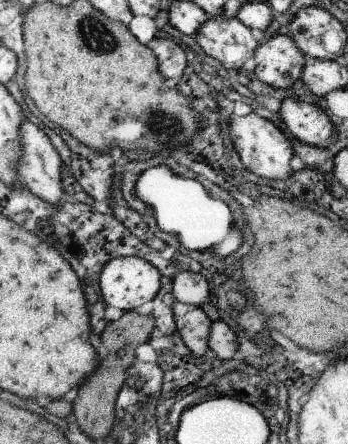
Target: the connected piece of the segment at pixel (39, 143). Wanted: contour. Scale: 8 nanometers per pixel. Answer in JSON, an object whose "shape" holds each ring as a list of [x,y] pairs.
{"shape":[[[24,119],[24,123],[20,125],[20,137],[24,143],[24,159],[20,161],[20,183],[26,189],[30,189],[30,193],[48,201],[56,209],[62,203],[62,199],[68,199],[60,183],[60,169],[66,165],[60,159],[60,153],[56,151],[52,141],[48,141],[48,137],[44,135],[44,131],[40,131],[38,125],[32,125],[28,119]]]}

